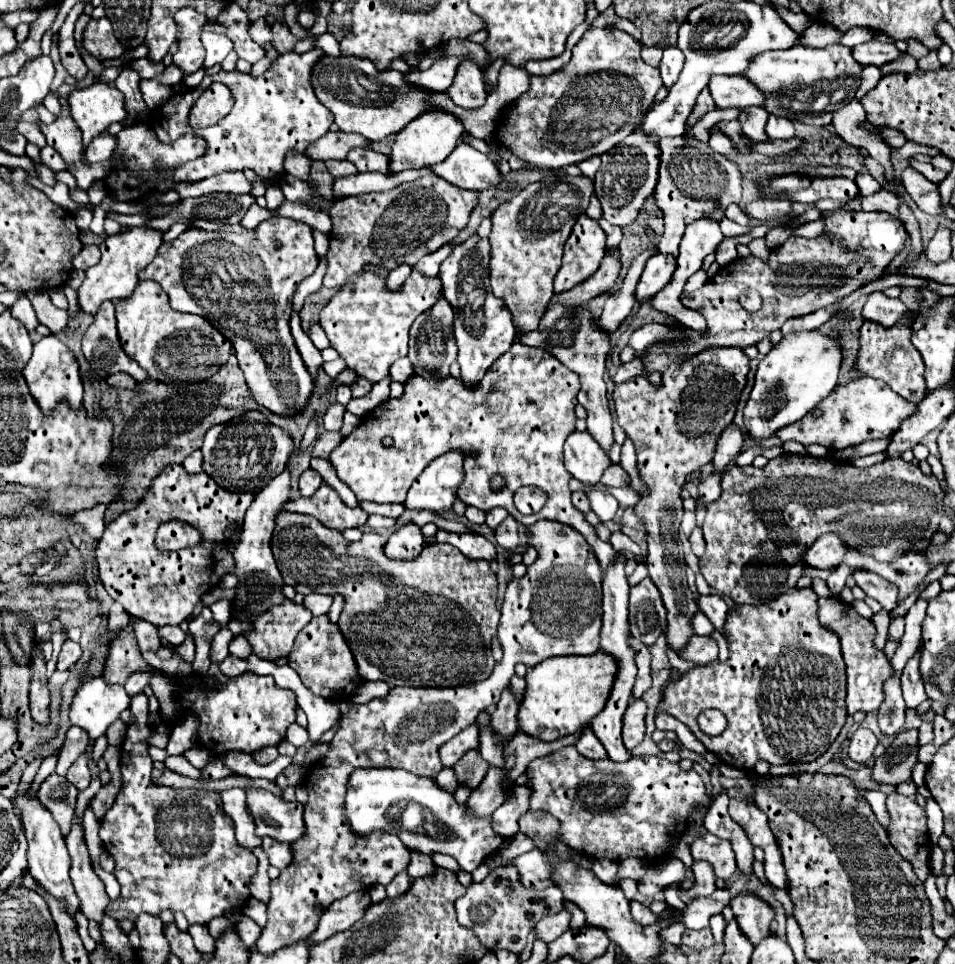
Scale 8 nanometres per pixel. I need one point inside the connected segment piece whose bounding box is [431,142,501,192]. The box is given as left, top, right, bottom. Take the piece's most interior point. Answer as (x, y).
(466, 167)

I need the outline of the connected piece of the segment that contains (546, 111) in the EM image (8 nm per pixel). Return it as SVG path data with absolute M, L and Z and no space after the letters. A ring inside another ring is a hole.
M589 28L575 44L573 56L565 68L549 76L529 78L529 90L513 100L513 104L509 104L511 108L501 116L493 138L499 146L509 148L517 158L525 160L529 168L565 168L569 164L577 164L581 160L609 152L619 142L623 142L625 136L641 126L645 112L649 110L655 94L663 86L659 68L645 64L639 52L641 44L617 28Z

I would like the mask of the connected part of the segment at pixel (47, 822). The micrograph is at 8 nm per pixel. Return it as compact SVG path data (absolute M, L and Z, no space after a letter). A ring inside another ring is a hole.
M27 788L25 792L17 794L13 798L13 804L21 810L21 820L23 820L23 828L25 828L25 838L29 844L27 850L27 860L29 860L29 874L53 896L57 898L65 898L67 900L67 910L73 916L79 910L79 900L75 896L71 878L69 878L69 868L71 868L71 860L61 836L59 826L55 824L51 812L47 812L47 808L43 808L37 796L31 796L31 788Z

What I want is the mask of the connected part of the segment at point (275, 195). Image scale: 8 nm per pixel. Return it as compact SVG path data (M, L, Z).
M271 184L271 186L267 186L265 198L267 198L267 208L269 208L269 210L275 210L275 208L283 202L283 192L281 192L279 186Z

